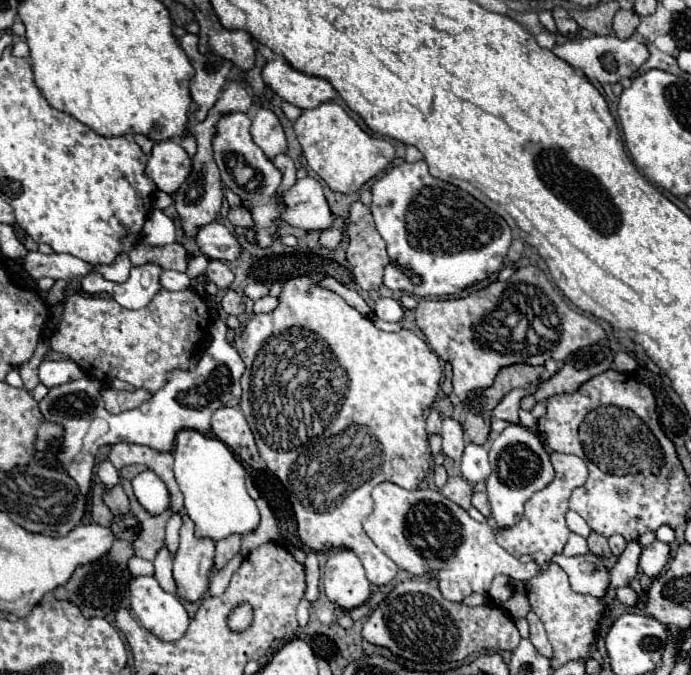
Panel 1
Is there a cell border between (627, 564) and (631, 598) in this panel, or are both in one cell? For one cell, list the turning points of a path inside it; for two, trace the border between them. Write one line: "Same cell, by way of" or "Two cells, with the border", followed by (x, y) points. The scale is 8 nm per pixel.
Two cells, with the border (615, 602), (615, 590), (617, 588), (632, 585)

